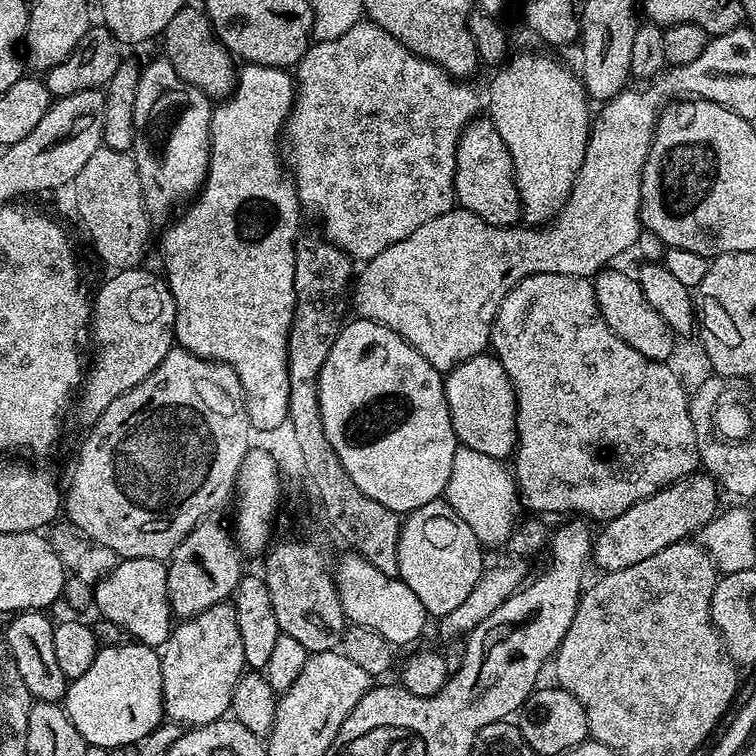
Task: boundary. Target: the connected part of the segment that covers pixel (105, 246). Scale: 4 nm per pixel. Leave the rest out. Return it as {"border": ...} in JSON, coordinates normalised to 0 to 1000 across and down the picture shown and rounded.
{"border":[[[132,194],[124,205],[103,225],[98,239],[101,249],[101,280],[122,316],[122,328],[127,339],[143,353],[143,357],[160,360],[168,354],[184,354],[192,348],[190,337],[196,333],[196,296],[198,287],[190,271],[188,241],[183,235],[183,220],[175,201],[157,201]]]}

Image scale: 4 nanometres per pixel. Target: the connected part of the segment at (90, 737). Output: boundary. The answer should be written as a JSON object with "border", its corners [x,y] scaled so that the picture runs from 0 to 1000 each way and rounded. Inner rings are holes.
{"border":[[[184,849],[144,857],[134,856],[124,876],[119,876],[119,886],[114,886],[108,897],[91,903],[82,935],[89,942],[93,955],[98,955],[103,971],[108,971],[108,976],[118,985],[144,992],[168,984],[184,985],[218,951],[212,862]]]}

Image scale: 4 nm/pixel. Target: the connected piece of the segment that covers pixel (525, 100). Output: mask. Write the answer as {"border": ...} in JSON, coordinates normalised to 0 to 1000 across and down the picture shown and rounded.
{"border":[[[693,69],[675,79],[646,116],[643,148],[646,143],[651,165],[675,198],[692,295],[718,299],[746,276],[770,220],[780,179],[780,128],[771,104],[730,74]]]}

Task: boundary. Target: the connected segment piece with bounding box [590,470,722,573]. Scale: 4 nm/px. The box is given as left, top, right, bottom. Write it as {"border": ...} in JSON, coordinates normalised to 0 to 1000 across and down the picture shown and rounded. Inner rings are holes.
{"border":[[[926,622],[882,640],[876,648],[860,653],[860,659],[839,664],[828,680],[817,680],[817,685],[803,689],[795,697],[799,700],[787,705],[782,745],[790,746],[795,758],[828,754],[828,749],[851,743],[870,733],[870,728],[881,728],[881,722],[919,710],[926,700],[950,681],[952,656],[955,657],[955,651],[947,636]]]}

